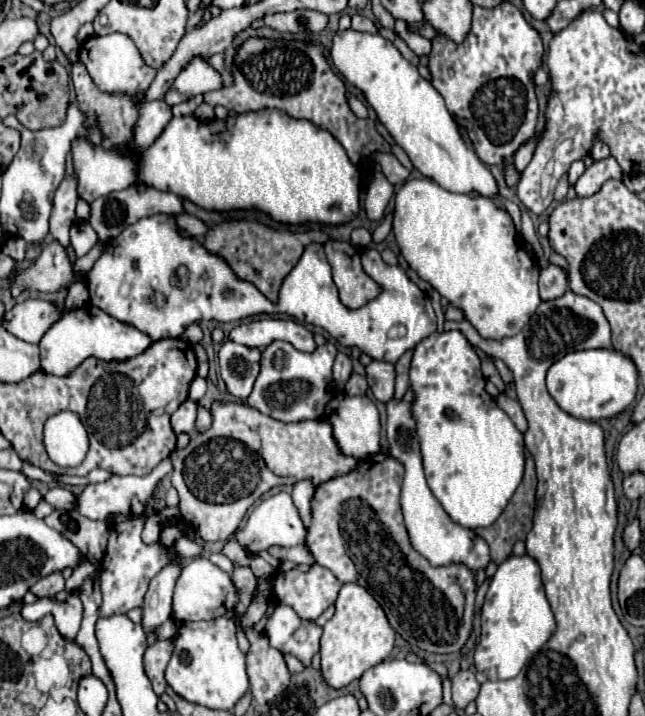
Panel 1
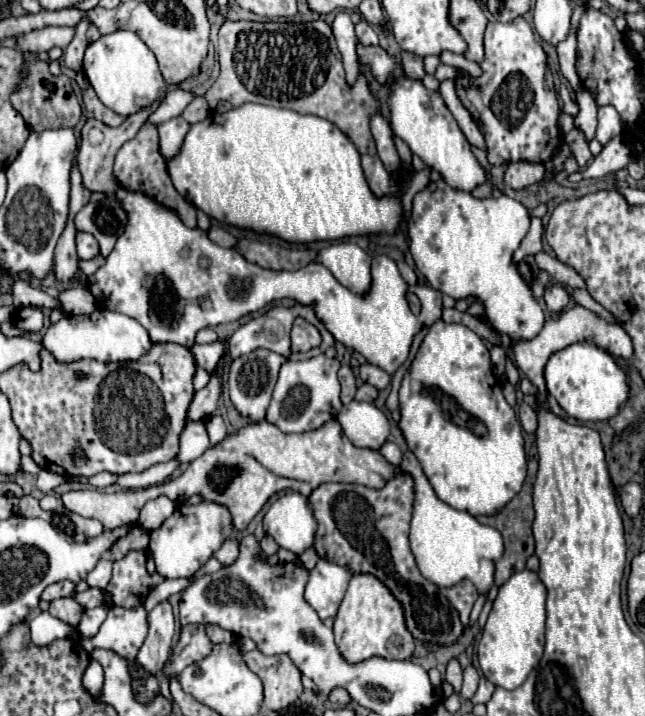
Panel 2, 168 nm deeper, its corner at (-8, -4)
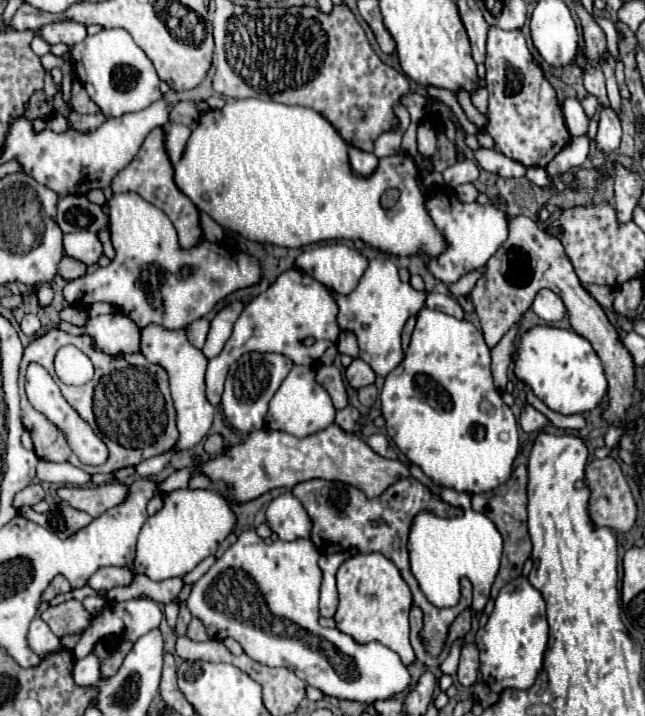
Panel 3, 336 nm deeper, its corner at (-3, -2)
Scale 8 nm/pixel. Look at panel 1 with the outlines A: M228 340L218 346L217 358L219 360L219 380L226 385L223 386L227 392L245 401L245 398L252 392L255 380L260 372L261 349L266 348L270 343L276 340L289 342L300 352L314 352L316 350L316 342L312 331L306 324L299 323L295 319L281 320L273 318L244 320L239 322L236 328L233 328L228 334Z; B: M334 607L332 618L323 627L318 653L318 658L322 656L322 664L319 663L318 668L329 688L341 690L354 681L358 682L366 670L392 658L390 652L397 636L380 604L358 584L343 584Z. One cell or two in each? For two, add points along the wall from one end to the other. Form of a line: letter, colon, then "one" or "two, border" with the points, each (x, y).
A: two, border (229, 339), (245, 345), (260, 349)
B: one

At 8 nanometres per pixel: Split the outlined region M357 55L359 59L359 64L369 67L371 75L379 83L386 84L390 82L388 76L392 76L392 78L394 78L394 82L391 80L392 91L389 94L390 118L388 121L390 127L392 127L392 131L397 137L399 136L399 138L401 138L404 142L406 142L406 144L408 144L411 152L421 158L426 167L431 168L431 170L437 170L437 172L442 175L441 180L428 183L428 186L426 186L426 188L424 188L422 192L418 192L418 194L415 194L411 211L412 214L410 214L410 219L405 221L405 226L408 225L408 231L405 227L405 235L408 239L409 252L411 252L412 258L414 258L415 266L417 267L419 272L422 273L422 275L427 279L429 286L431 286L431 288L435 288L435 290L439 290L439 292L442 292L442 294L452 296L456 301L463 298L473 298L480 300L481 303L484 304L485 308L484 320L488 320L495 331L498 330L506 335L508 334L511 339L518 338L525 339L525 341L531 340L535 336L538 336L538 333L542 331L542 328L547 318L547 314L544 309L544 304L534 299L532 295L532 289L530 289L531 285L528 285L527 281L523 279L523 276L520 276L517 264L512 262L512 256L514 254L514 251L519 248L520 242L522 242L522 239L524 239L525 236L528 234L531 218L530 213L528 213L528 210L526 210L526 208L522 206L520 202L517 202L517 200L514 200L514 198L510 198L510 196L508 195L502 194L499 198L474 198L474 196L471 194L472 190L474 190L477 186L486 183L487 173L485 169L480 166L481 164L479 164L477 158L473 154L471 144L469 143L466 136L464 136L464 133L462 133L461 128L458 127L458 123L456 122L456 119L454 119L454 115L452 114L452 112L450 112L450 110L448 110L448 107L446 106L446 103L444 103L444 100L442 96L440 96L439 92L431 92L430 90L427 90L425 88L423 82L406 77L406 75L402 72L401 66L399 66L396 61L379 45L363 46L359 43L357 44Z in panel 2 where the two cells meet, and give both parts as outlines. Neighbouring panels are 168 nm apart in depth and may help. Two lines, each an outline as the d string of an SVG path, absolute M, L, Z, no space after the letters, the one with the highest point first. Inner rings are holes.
M359 43L357 44L357 55L359 64L369 67L371 75L379 83L386 84L390 82L388 76L394 78L394 82L391 80L392 91L389 94L390 118L388 121L394 134L408 144L411 152L419 156L426 167L431 168L431 170L437 170L437 172L442 175L441 178L445 180L449 186L452 186L452 188L471 193L477 186L485 184L487 181L487 173L485 169L480 166L481 164L479 164L473 154L471 144L466 136L464 136L464 133L462 133L461 128L458 127L454 115L448 110L440 93L436 91L431 92L425 88L423 82L406 77L402 72L401 66L379 45L363 46Z
M443 179L428 183L428 186L426 186L422 192L415 194L413 199L412 214L410 214L410 219L405 221L405 226L408 225L408 231L405 227L405 235L408 239L409 252L411 252L412 258L414 258L415 266L427 279L429 286L431 286L431 288L435 288L435 290L439 290L439 292L442 292L444 295L452 296L456 301L463 298L480 300L481 303L484 304L485 308L484 320L488 320L495 331L498 330L506 335L508 334L511 339L518 338L525 339L525 341L527 341L538 336L538 333L542 331L547 318L544 304L534 299L532 289L530 289L531 285L528 285L527 281L523 279L523 276L520 276L517 264L512 262L514 251L519 248L520 242L522 242L522 239L524 239L528 234L530 228L531 215L528 213L528 210L526 210L520 202L517 202L514 198L510 198L508 195L502 194L499 198L491 197L478 199L474 198L471 193L452 188L452 186L449 186L449 184Z

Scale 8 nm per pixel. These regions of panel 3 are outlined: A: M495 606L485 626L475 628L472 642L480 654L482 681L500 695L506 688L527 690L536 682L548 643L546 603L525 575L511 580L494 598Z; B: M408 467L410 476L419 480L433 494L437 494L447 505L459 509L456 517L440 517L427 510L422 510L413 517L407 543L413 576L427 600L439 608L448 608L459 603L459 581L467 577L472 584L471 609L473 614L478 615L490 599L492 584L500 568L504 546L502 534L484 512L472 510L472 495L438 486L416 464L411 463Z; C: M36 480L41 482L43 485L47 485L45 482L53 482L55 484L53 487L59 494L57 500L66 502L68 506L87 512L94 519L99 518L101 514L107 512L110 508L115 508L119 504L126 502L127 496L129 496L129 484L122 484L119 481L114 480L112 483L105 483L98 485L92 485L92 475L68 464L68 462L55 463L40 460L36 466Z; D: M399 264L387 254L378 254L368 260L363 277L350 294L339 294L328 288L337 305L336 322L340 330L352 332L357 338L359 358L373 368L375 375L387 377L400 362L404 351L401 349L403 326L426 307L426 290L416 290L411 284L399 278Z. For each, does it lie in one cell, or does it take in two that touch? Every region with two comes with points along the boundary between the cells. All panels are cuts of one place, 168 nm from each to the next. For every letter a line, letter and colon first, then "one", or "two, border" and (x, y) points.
A: one
B: one
C: two, border (90, 484), (67, 484), (57, 487)
D: one

